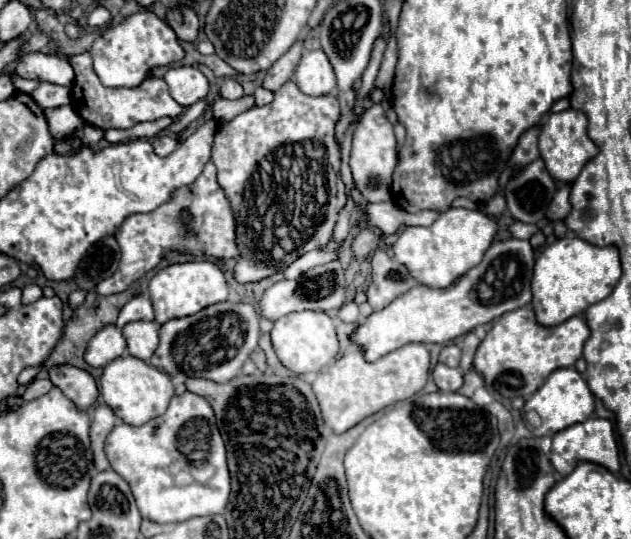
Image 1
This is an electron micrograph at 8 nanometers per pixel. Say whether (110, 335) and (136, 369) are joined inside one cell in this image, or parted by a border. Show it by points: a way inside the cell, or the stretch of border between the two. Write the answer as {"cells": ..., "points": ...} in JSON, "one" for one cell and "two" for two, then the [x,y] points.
{"cells":"two","points":[[103,368],[107,366],[109,362],[115,360],[115,358],[119,358],[119,356],[124,356],[127,354]]}

